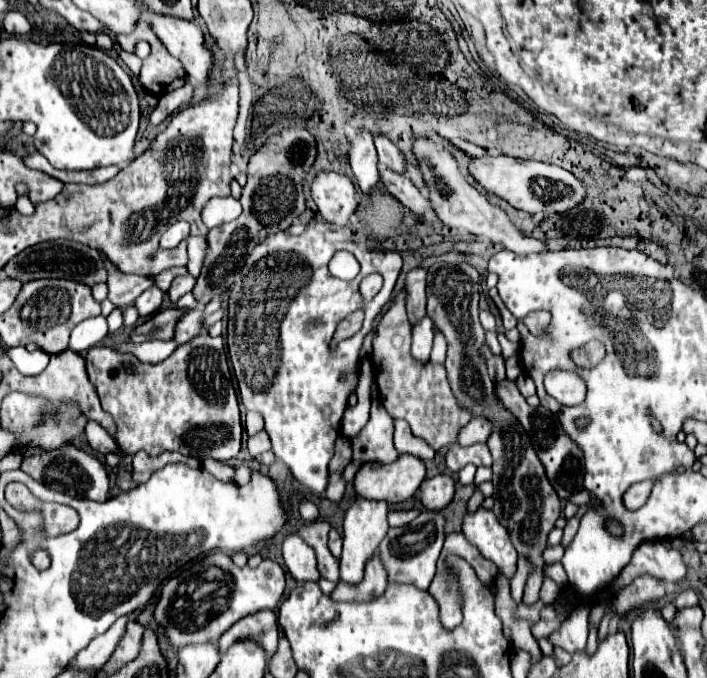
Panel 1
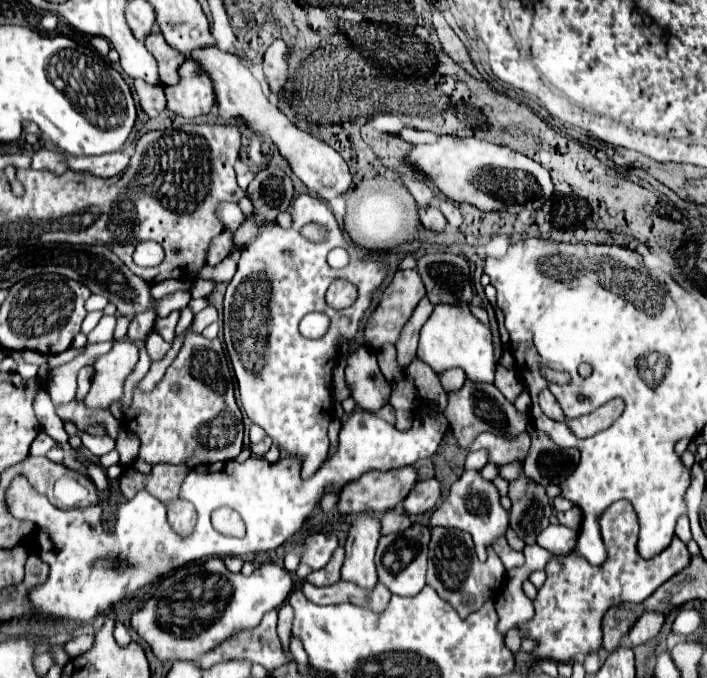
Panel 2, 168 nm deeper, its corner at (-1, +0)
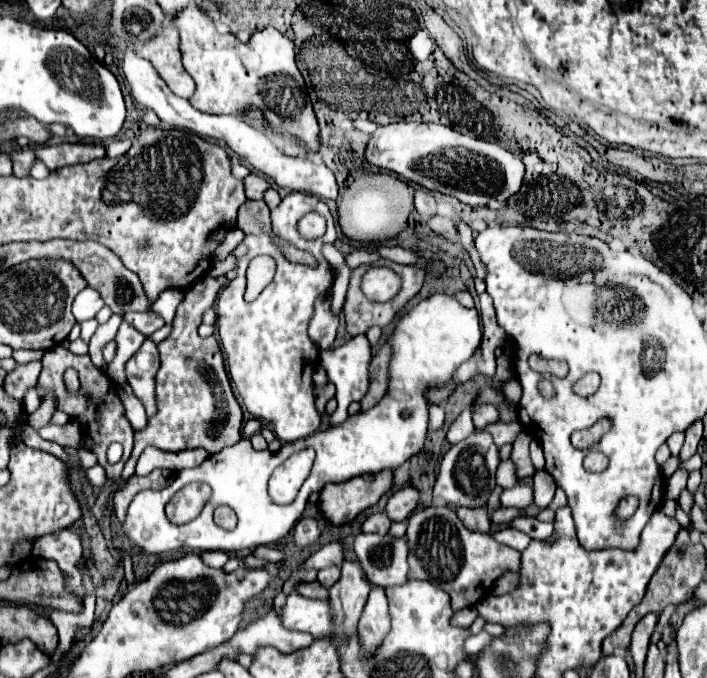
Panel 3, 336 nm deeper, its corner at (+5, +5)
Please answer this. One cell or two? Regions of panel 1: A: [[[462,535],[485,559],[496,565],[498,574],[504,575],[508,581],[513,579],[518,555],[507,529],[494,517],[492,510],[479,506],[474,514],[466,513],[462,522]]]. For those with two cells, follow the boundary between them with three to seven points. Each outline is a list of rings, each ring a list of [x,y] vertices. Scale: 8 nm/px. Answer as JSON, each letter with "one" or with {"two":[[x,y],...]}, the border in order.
{"A":"one"}

